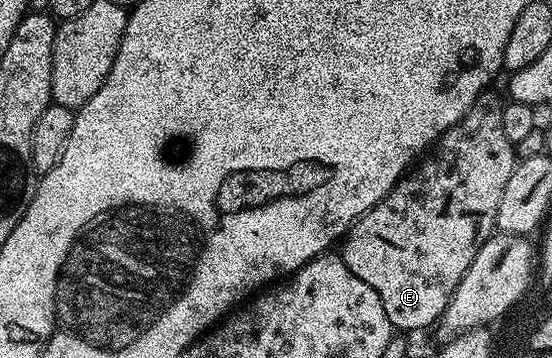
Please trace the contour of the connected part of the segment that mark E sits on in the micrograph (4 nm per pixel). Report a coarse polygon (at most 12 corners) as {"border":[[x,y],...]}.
{"border":[[475,104],[347,230],[392,330],[442,318],[515,145]]}

